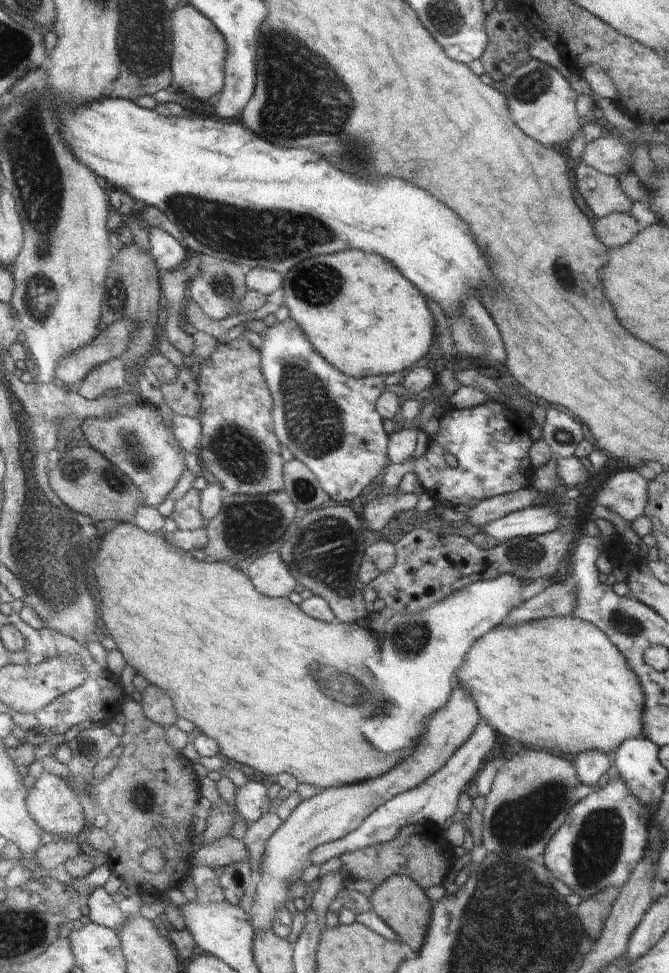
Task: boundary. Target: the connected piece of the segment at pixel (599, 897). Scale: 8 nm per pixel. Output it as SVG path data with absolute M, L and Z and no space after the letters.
M614 886L606 888L599 894L594 894L588 898L582 899L579 905L574 906L576 916L580 918L584 930L592 940L596 940L602 932L602 927L606 918L610 914L612 903L620 894L620 888Z

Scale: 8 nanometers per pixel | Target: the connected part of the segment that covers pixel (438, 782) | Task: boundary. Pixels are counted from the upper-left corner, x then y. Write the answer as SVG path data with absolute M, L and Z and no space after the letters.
M481 720L479 725L476 726L476 730L472 732L472 736L469 736L468 740L466 740L466 744L462 744L454 752L454 756L446 762L444 768L440 768L436 774L432 774L420 786L387 800L386 804L382 804L376 812L367 816L366 820L363 820L362 824L350 834L314 848L312 854L310 854L310 862L320 867L330 858L338 857L346 851L360 850L368 846L388 842L406 825L424 823L441 828L450 821L455 820L457 818L456 806L458 798L466 788L466 785L474 781L484 762L492 756L494 745L496 744L496 735L497 732L492 726Z

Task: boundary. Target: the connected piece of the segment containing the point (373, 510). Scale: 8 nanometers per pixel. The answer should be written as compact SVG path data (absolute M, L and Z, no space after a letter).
M398 488L392 493L382 492L366 504L360 516L364 520L366 529L384 531L391 521L394 521L401 512L414 509L418 503L418 495L415 493L401 493Z

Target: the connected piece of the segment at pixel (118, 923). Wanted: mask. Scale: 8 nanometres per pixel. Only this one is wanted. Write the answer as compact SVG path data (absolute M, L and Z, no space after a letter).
M96 886L94 890L90 890L85 899L90 909L88 914L92 923L110 927L118 933L128 922L128 917L117 905L118 897L110 895L104 886Z

